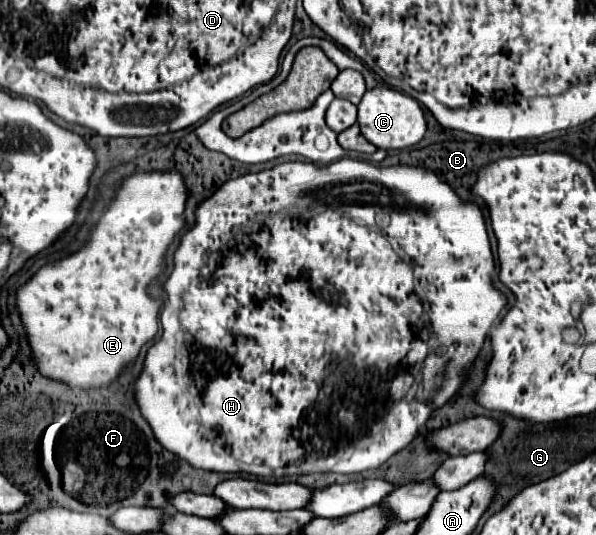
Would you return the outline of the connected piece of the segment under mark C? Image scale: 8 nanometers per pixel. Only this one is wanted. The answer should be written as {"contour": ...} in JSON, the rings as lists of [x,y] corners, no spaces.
{"contour":[[[376,86],[372,90],[366,90],[366,96],[358,104],[358,124],[366,140],[382,150],[400,150],[414,146],[426,134],[426,118],[420,104],[412,96],[390,86]]]}

